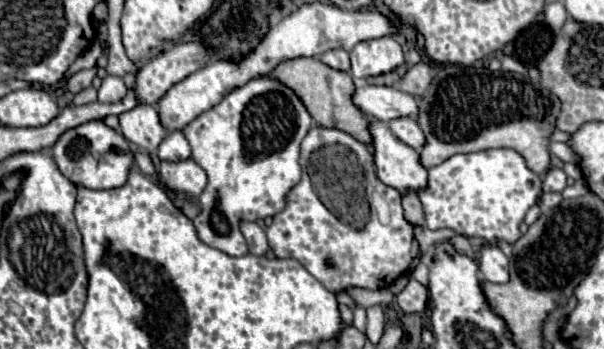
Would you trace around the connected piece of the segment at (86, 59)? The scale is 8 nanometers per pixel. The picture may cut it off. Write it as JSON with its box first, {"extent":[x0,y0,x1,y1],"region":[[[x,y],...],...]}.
{"extent":[68,40,102,74],"region":[[[94,40],[94,46],[90,46],[90,50],[86,50],[84,54],[80,54],[80,56],[78,56],[78,60],[74,62],[74,66],[70,66],[68,74],[74,74],[74,72],[78,72],[78,70],[84,70],[84,68],[94,68],[100,56],[102,56],[100,40]]]}

